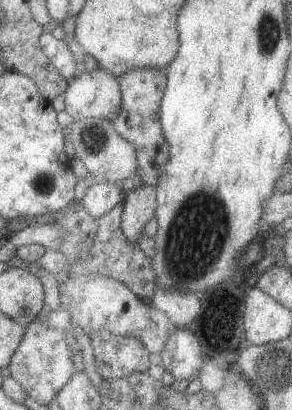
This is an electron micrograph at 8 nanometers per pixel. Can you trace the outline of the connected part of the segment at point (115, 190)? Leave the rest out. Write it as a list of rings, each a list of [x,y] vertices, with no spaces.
[[[98,180],[87,190],[82,202],[95,218],[102,219],[121,203],[125,203],[126,196],[123,192],[123,188],[118,183]]]

